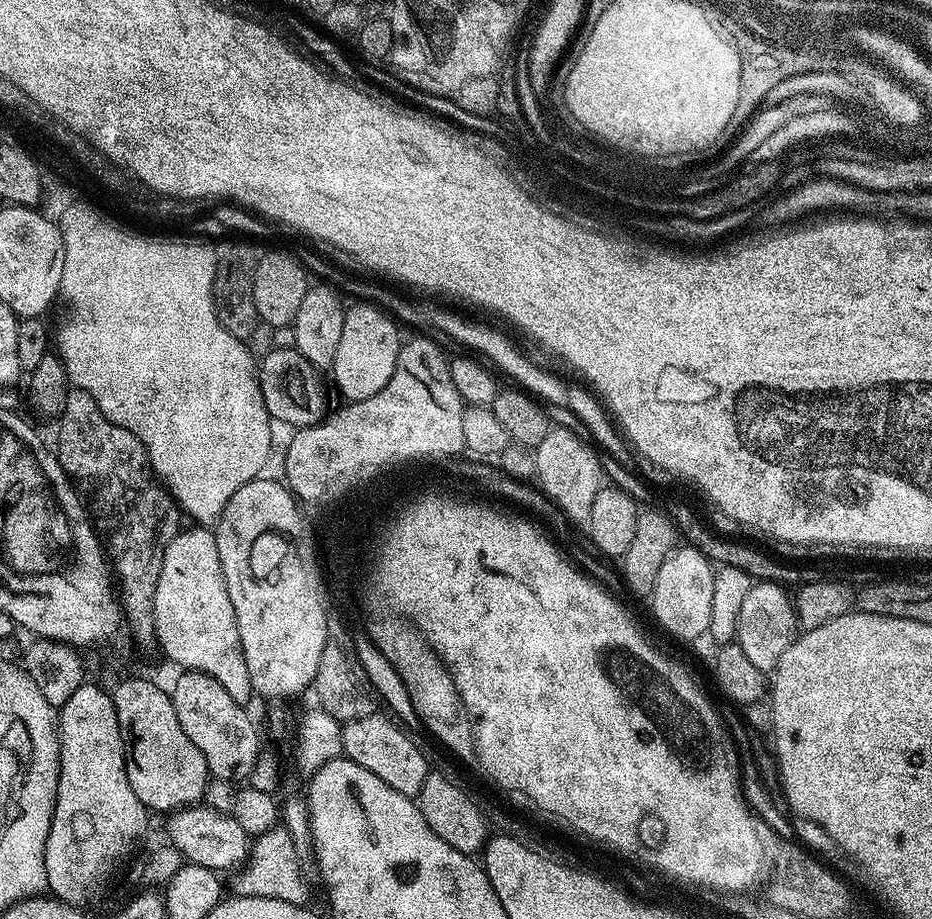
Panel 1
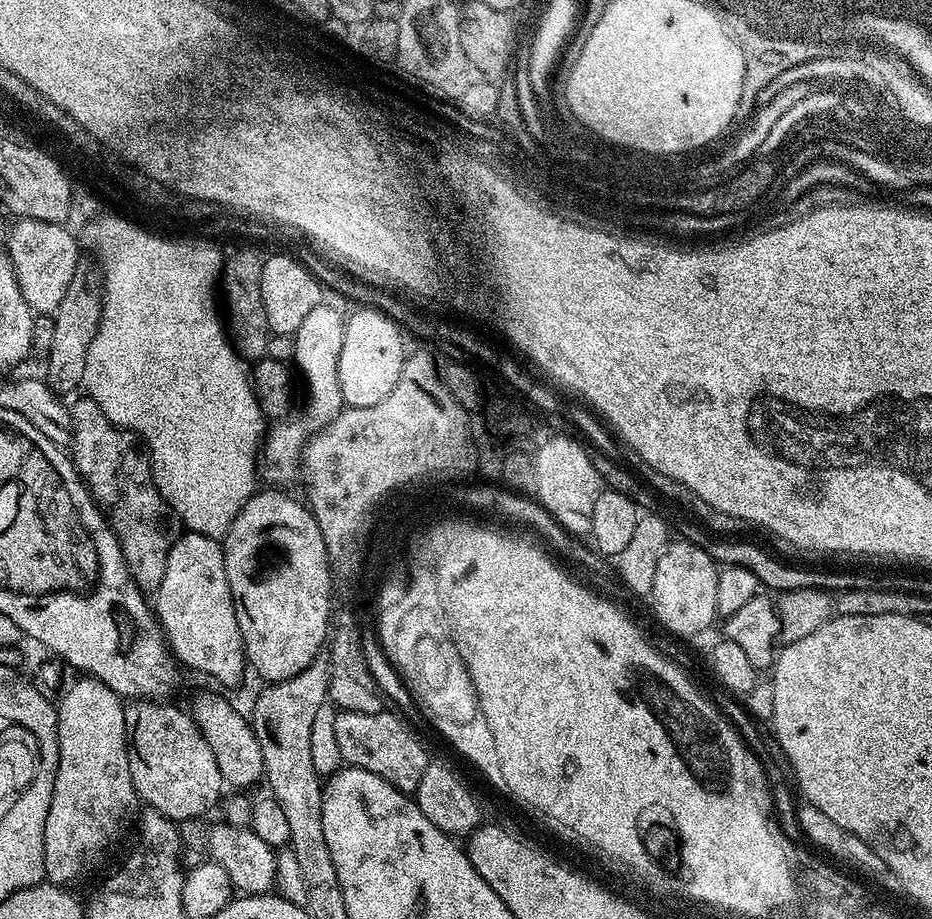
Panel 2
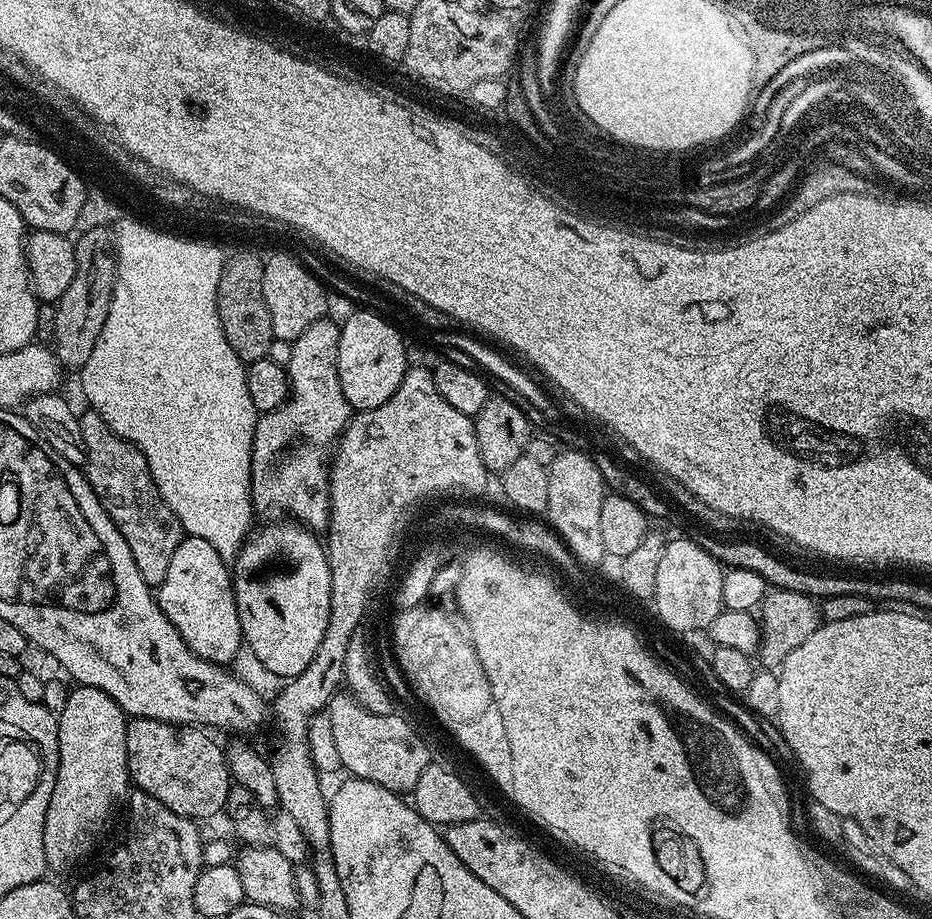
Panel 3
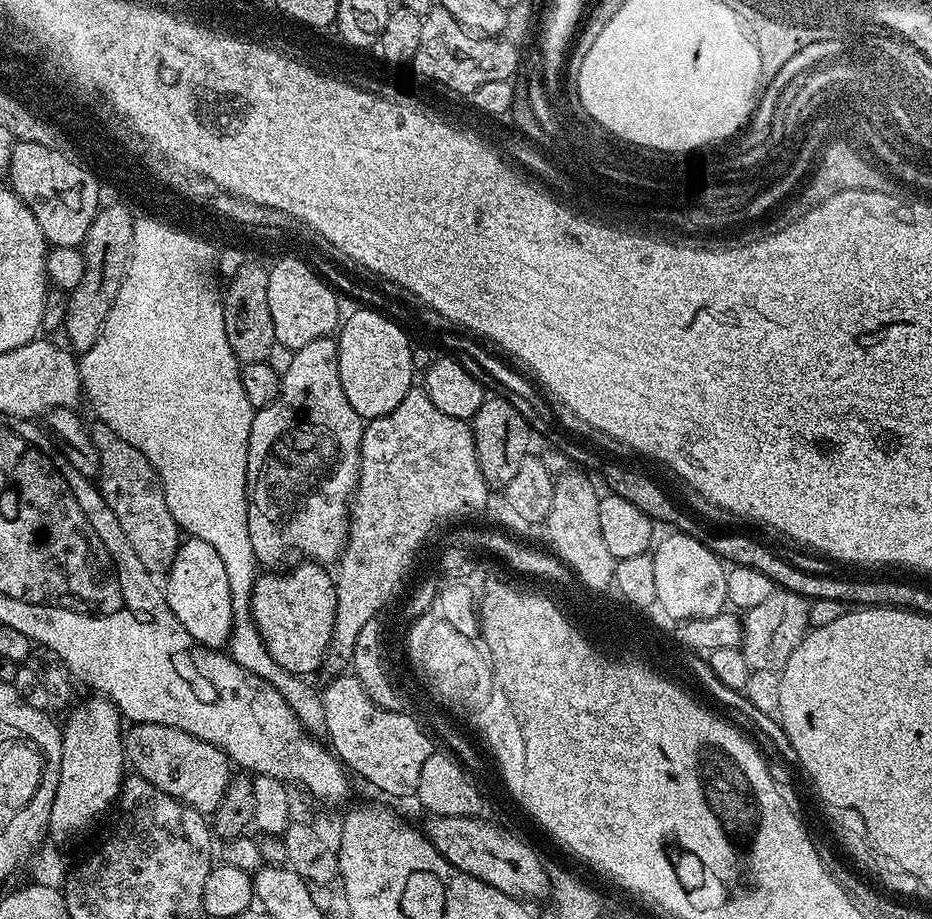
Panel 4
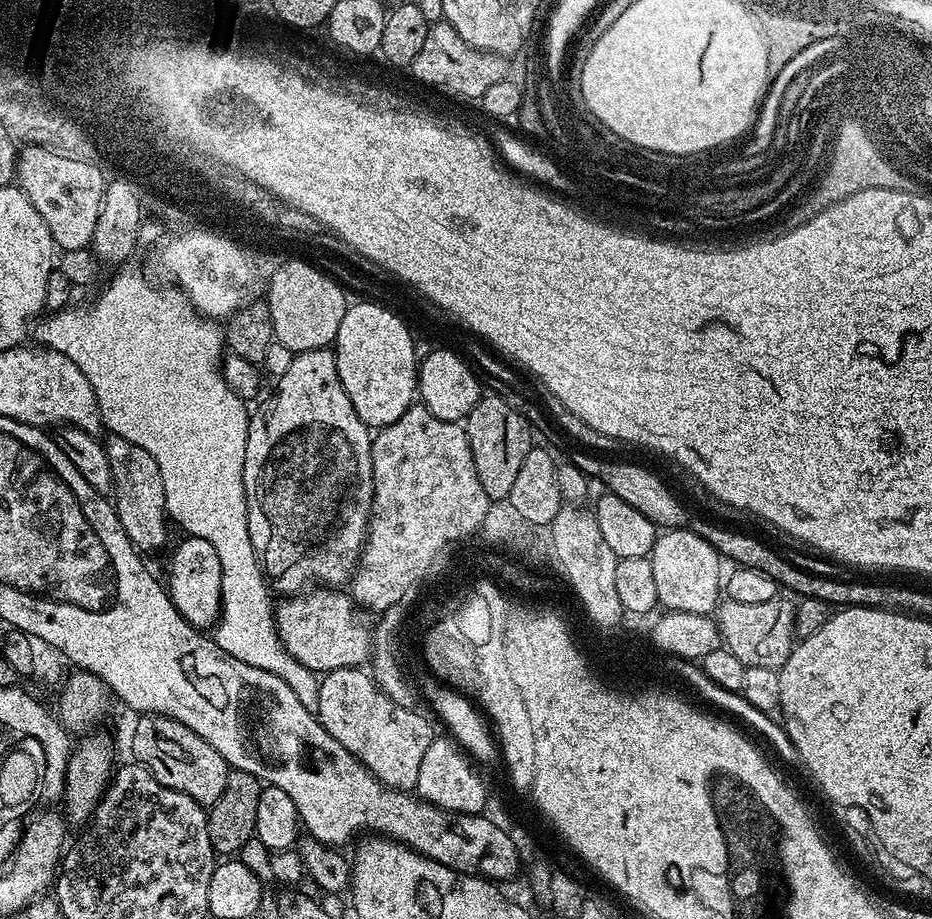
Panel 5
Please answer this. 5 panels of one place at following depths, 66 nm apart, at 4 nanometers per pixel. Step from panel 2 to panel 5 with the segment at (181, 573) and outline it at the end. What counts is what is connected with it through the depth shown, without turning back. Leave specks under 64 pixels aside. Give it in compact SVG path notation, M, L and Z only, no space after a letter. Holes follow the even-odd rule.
M185 535L184 541L172 552L172 569L168 572L166 587L171 596L178 614L186 622L190 622L194 627L201 630L208 630L220 619L220 603L222 602L222 565L218 563L218 554L214 551L214 546L206 542L206 538Z

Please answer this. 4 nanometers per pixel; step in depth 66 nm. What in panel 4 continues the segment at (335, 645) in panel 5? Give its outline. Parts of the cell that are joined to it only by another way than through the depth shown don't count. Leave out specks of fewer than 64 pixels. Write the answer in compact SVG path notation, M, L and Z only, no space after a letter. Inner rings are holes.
M300 562L297 568L289 572L272 572L269 576L257 575L252 585L252 602L250 605L252 621L256 624L258 634L274 662L295 676L311 677L311 672L318 672L324 663L324 655L334 630L336 614L336 585L331 571L323 564Z

